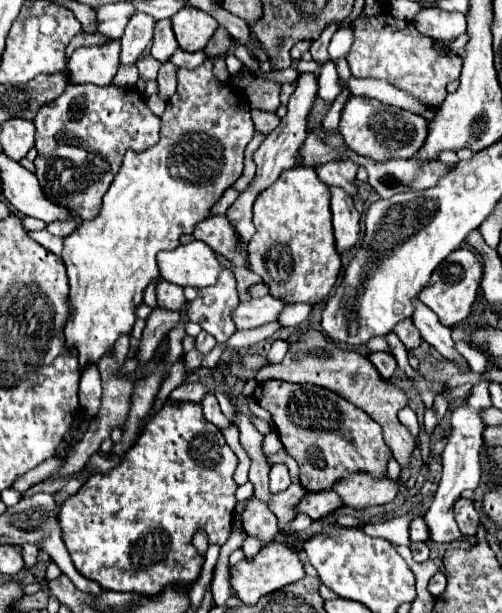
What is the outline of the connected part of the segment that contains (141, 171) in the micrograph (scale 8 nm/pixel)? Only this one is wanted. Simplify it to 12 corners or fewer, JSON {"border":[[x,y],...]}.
{"border":[[178,69],[160,141],[130,149],[64,239],[66,345],[130,333],[156,255],[244,171],[242,91]]}

